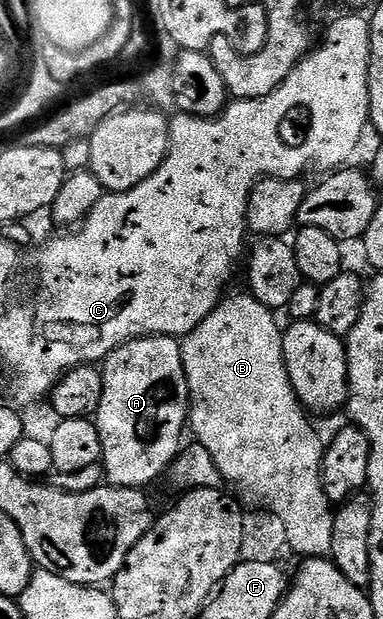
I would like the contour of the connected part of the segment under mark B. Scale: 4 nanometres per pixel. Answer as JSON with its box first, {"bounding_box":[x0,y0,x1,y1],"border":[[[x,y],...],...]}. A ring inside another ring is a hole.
{"bounding_box":[181,293,334,558],"border":[[[243,293],[243,295],[231,294],[218,304],[208,317],[181,340],[182,360],[185,367],[185,379],[188,381],[190,393],[190,417],[188,425],[190,431],[195,434],[195,440],[204,445],[208,453],[211,454],[216,467],[220,469],[223,480],[234,485],[238,492],[237,498],[249,508],[264,510],[270,512],[284,523],[287,535],[287,548],[301,558],[327,558],[332,549],[332,529],[334,528],[334,511],[330,499],[323,491],[322,483],[322,463],[325,455],[326,443],[321,439],[317,431],[308,423],[307,414],[295,393],[294,386],[291,385],[291,379],[288,377],[286,362],[283,355],[283,328],[279,327],[271,308],[261,305],[256,301],[253,295]]]}

